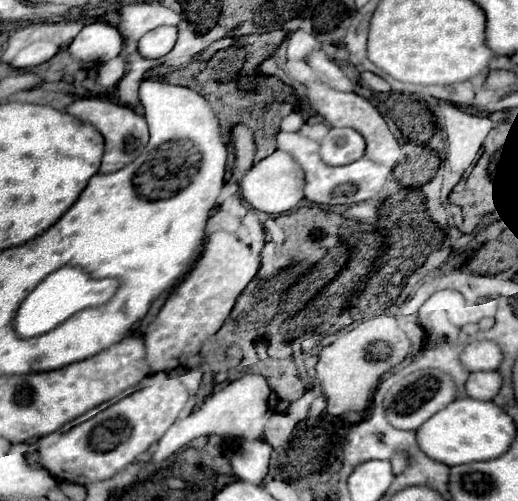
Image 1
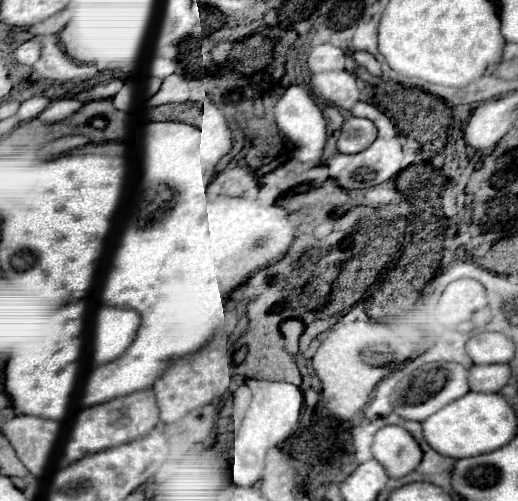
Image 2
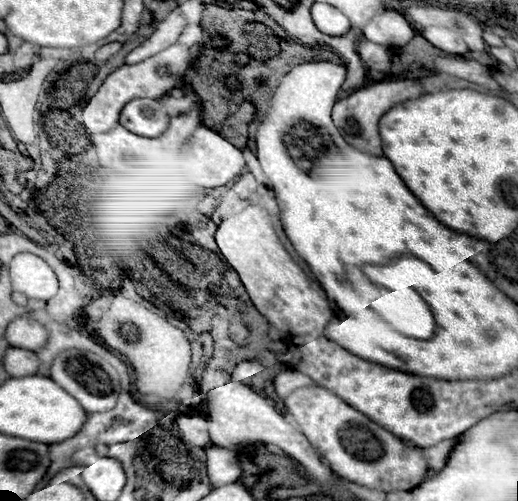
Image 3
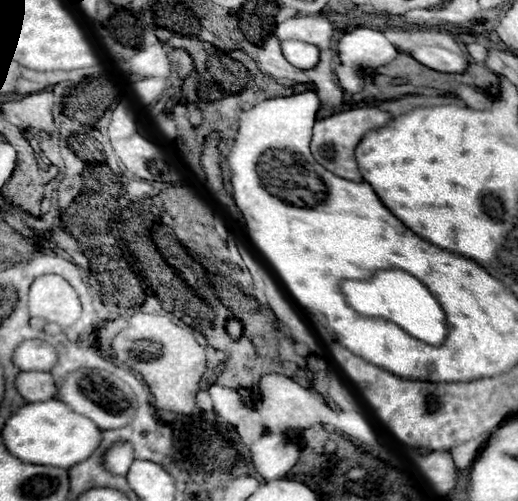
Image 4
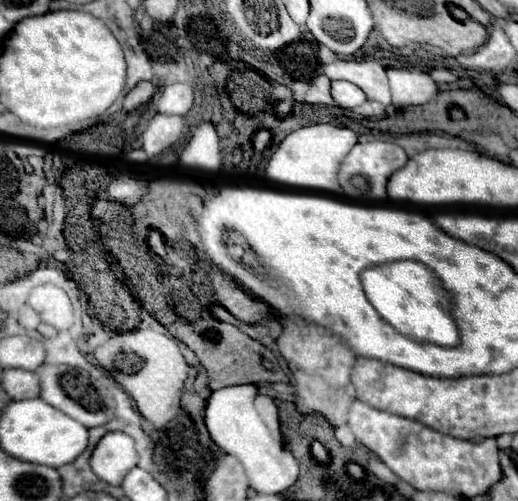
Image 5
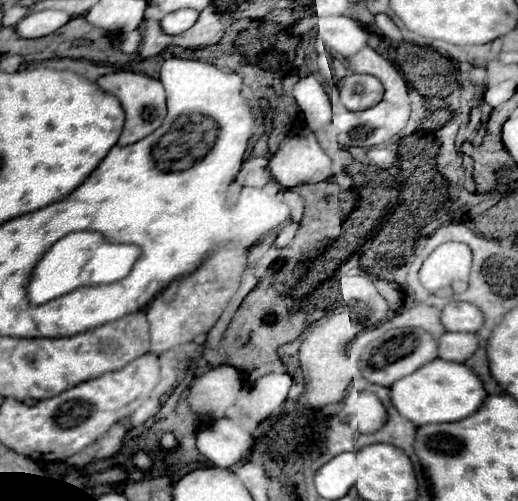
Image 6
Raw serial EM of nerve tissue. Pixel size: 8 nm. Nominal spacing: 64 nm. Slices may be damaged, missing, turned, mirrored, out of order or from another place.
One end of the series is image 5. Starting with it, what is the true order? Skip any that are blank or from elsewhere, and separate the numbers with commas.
5, 2, 6, 4, 1, 3

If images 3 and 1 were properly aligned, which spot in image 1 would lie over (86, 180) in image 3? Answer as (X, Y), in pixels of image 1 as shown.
(392, 211)

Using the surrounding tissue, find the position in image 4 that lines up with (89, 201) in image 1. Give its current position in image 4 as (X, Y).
(374, 205)

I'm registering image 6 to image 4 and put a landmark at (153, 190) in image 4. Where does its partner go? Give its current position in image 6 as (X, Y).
(361, 157)

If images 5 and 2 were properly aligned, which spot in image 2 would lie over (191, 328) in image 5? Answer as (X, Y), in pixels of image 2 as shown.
(312, 321)

